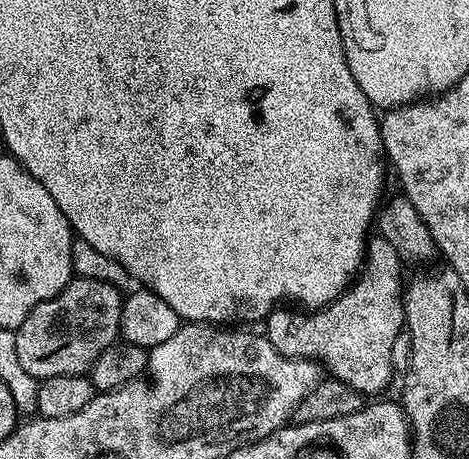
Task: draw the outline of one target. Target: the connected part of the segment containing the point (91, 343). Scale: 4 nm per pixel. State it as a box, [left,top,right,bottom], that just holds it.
[16,277,124,381]

